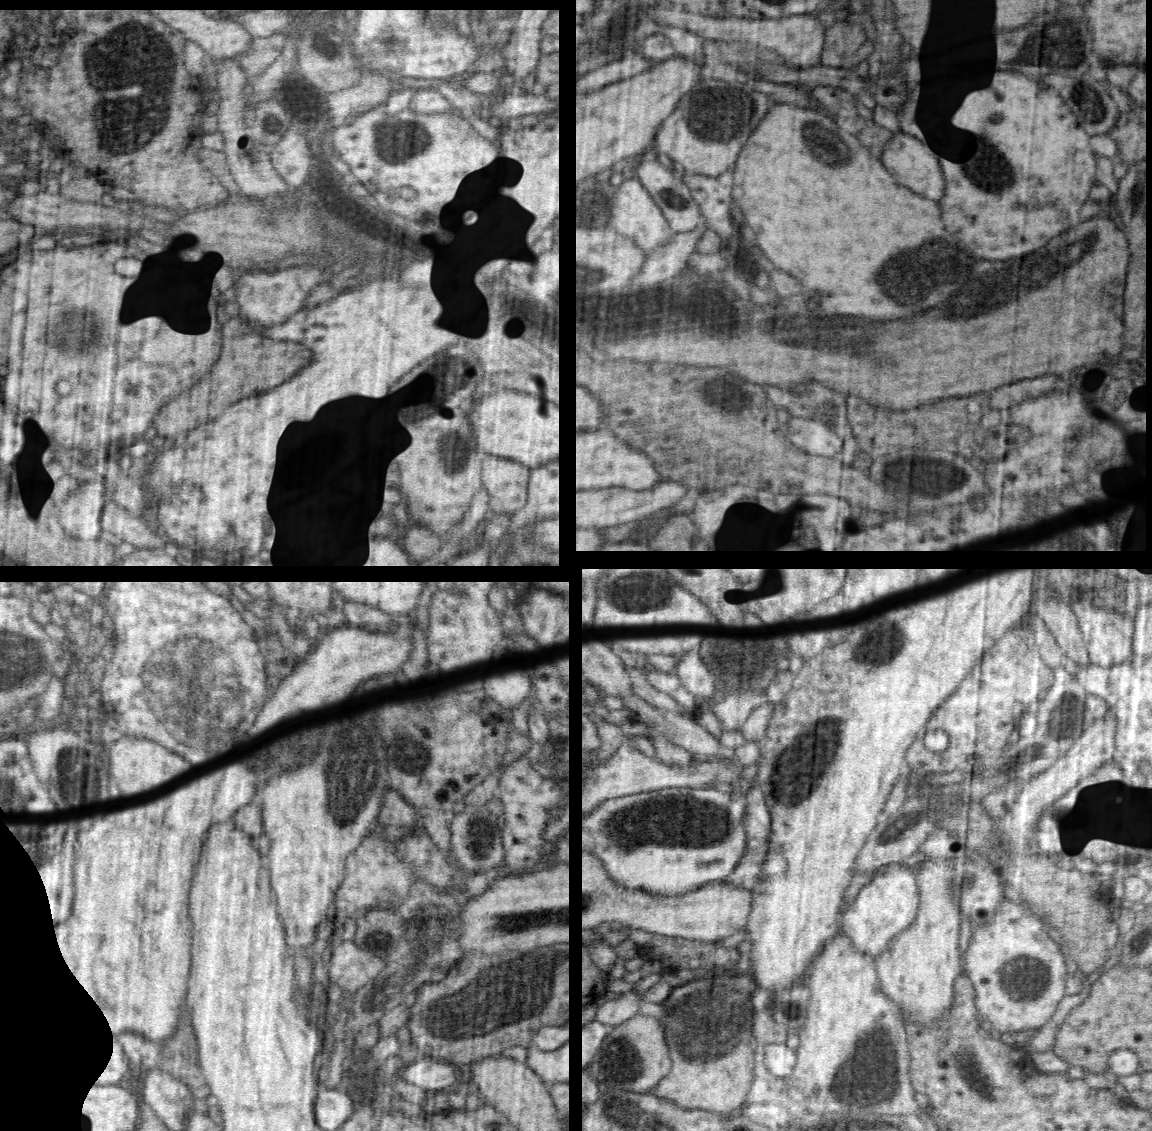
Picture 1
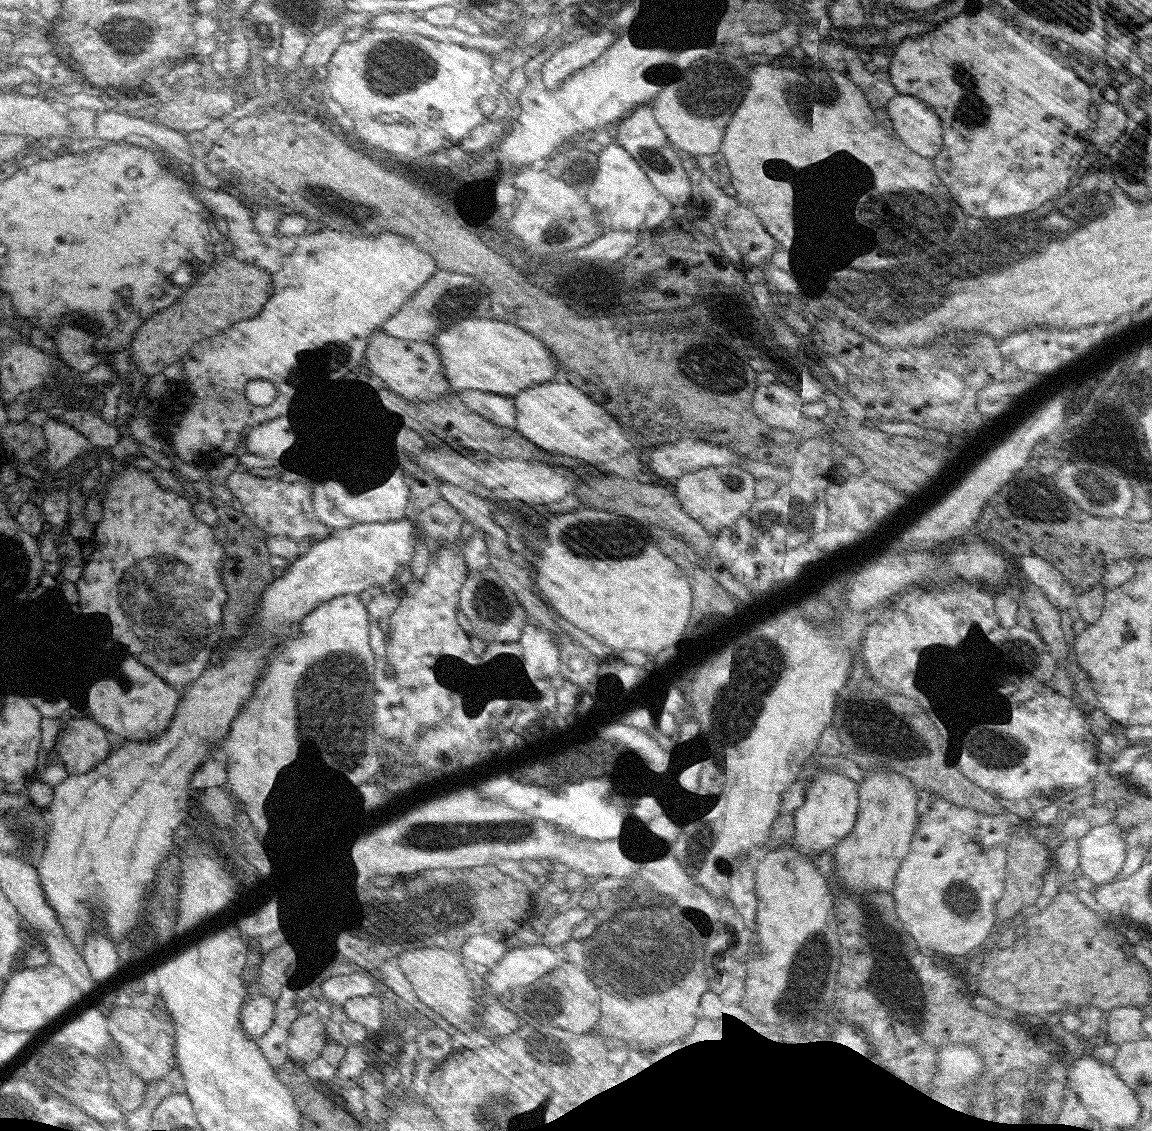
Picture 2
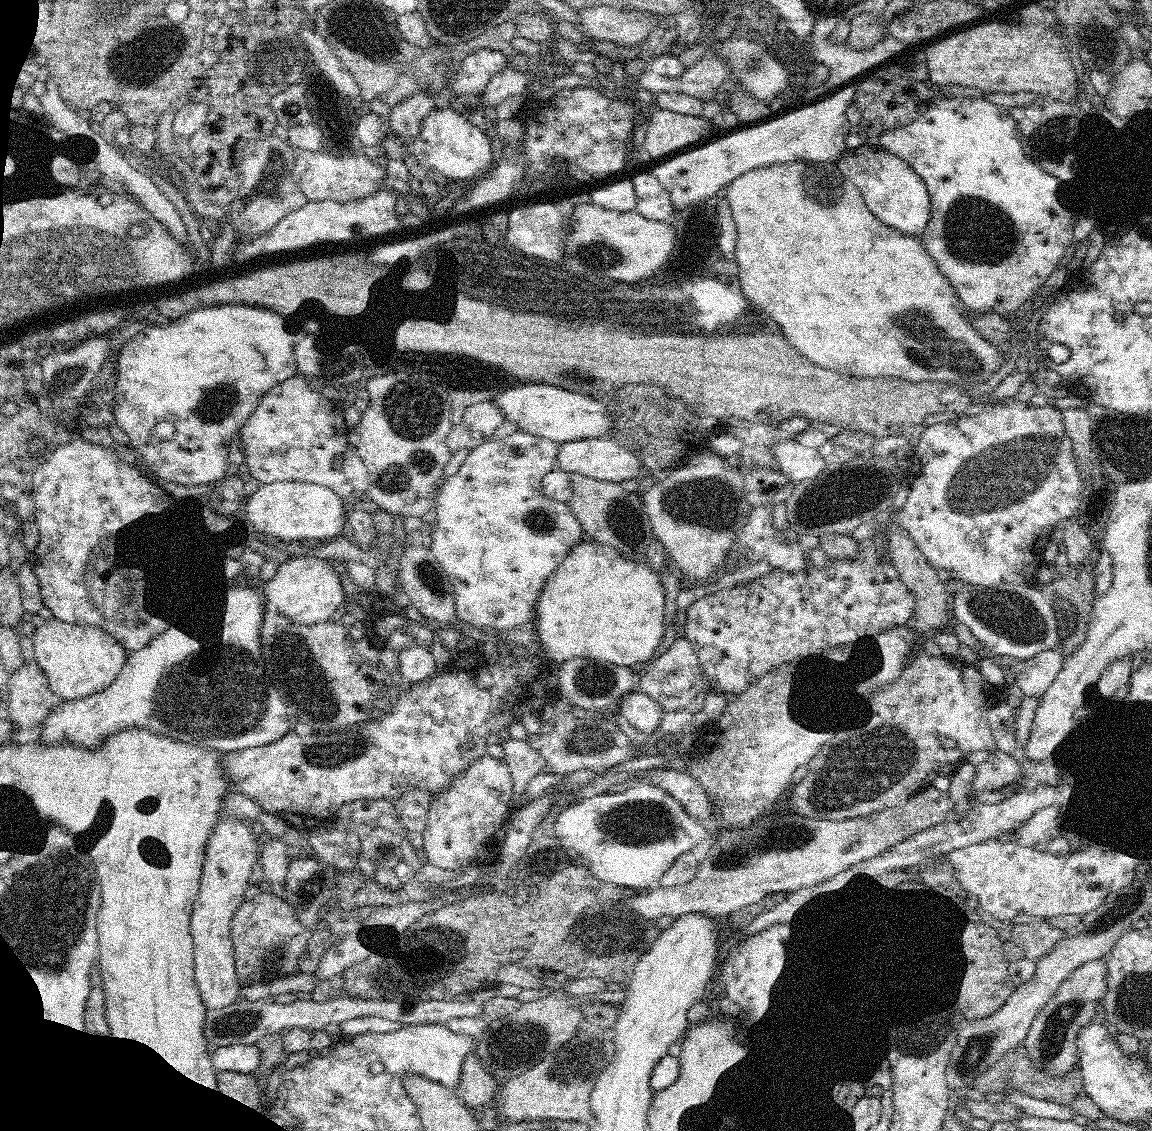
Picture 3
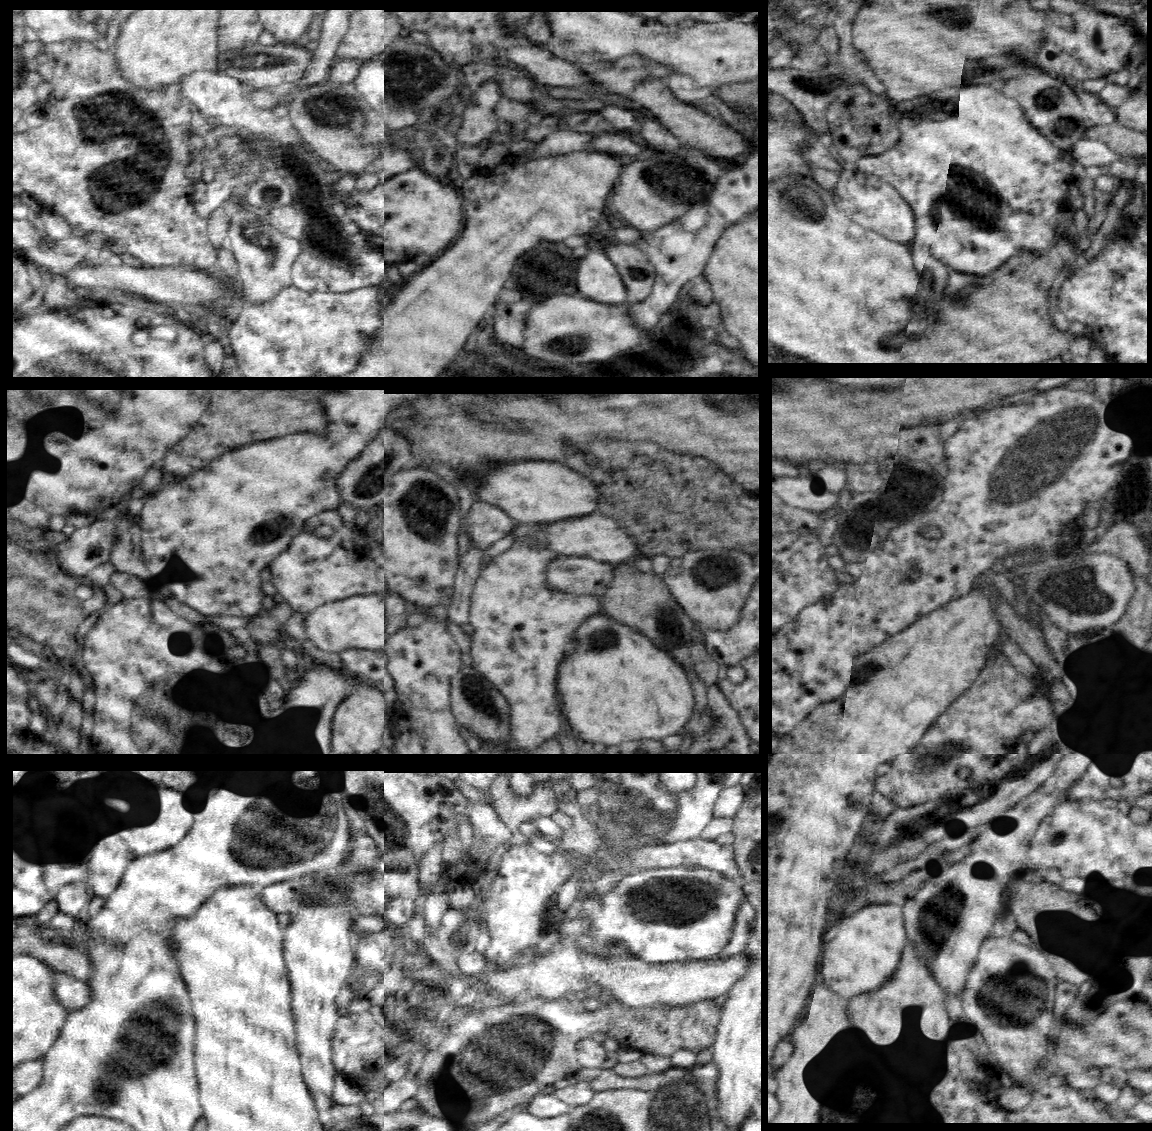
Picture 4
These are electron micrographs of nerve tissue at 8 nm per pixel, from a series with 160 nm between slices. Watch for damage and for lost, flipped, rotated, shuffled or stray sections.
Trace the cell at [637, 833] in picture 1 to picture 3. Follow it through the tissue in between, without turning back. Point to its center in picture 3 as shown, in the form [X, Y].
[630, 839]

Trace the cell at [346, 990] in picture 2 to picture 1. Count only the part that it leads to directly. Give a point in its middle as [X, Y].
[434, 1075]

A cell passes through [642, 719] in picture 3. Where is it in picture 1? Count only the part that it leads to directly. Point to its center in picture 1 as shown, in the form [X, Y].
[692, 670]

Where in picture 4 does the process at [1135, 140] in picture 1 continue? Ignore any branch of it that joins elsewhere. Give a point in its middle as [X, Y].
[1126, 143]

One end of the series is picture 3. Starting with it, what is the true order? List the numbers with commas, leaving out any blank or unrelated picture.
3, 4, 1, 2

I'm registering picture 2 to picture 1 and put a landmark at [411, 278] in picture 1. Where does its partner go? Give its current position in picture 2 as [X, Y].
[409, 204]

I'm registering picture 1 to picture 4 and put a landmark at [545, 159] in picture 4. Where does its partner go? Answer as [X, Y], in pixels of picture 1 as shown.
[587, 83]

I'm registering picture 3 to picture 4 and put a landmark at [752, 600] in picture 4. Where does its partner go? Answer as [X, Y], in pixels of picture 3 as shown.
[726, 536]

